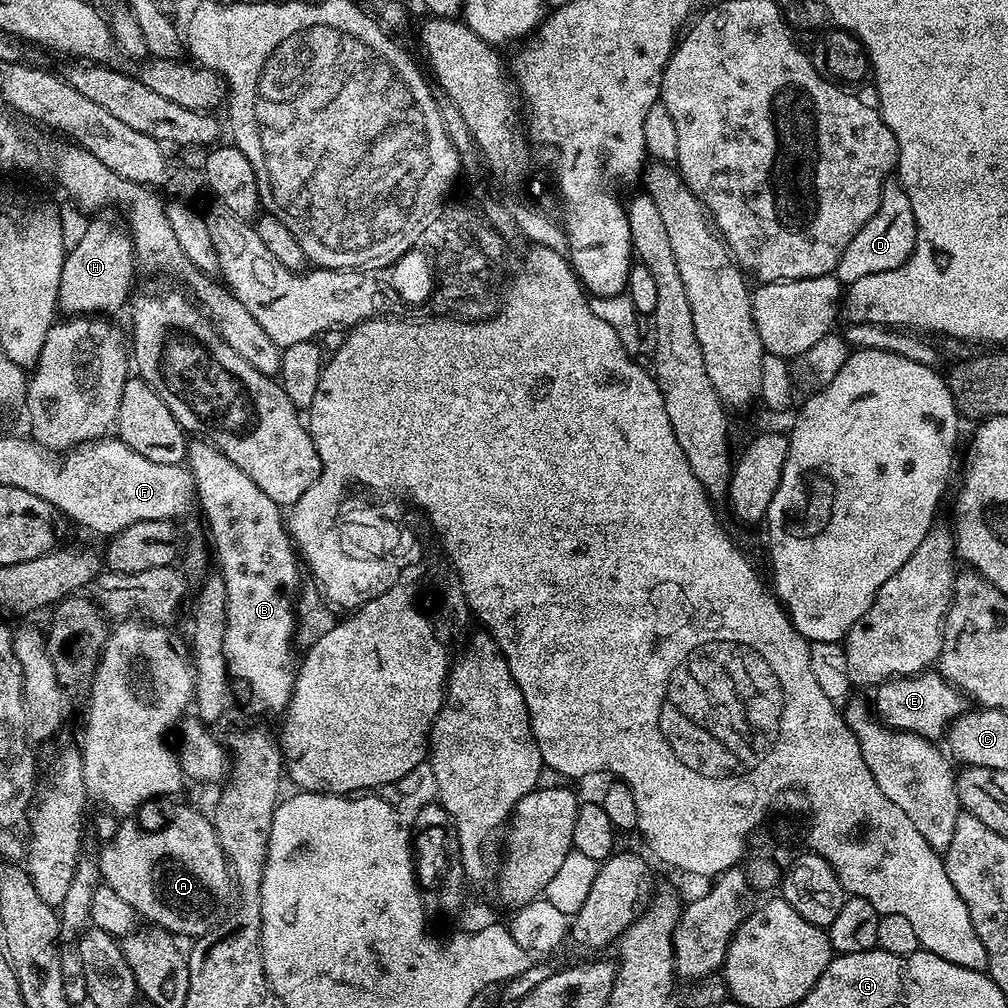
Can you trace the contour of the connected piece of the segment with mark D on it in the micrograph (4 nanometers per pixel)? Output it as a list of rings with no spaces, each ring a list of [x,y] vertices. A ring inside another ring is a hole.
[[[889,178],[885,180],[880,191],[878,210],[874,210],[870,222],[866,222],[866,226],[862,226],[862,230],[858,230],[854,238],[850,238],[850,246],[842,250],[842,258],[838,262],[834,275],[841,285],[847,286],[858,282],[858,278],[877,276],[886,270],[901,268],[917,248],[916,223],[910,198],[899,179]]]

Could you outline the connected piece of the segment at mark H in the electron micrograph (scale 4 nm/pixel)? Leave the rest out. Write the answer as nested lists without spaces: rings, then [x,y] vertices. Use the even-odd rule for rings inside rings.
[[[100,218],[89,219],[85,236],[78,238],[78,246],[67,249],[64,257],[56,302],[59,311],[68,316],[112,314],[108,312],[118,311],[124,303],[125,307],[133,295],[132,270],[137,263],[132,238],[119,223],[96,219]]]

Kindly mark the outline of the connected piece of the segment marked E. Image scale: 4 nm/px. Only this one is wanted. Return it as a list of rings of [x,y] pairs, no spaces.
[[[939,671],[919,672],[916,676],[897,676],[875,689],[874,712],[883,724],[900,732],[913,732],[933,742],[947,733],[948,725],[966,711],[964,693],[940,675]]]

